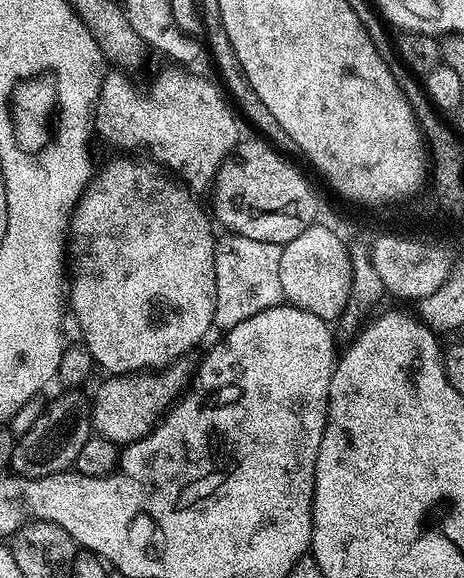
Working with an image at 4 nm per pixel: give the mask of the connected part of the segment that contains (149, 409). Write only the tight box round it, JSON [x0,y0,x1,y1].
[89,366,189,446]

